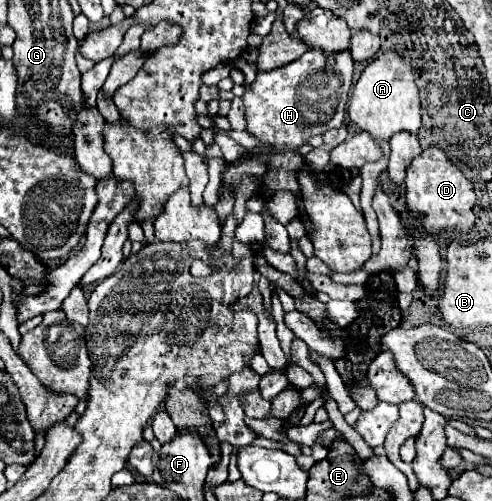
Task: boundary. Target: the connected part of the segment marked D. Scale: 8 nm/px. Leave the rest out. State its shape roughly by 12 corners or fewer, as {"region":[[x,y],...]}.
{"region":[[438,147],[406,171],[428,235],[474,229],[472,185]]}

